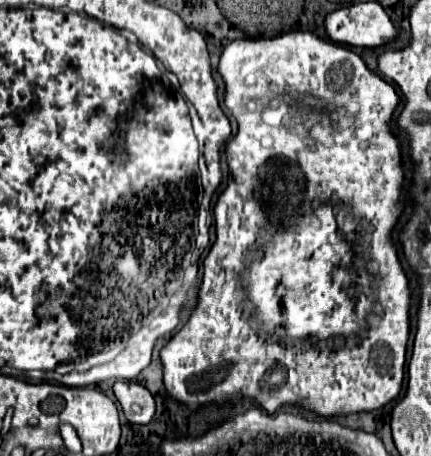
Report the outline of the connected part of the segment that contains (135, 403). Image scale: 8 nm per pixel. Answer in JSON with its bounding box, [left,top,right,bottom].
[114,380,154,424]

